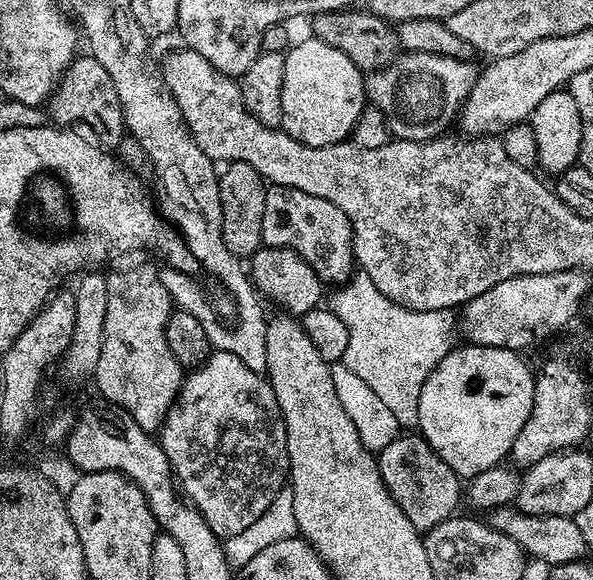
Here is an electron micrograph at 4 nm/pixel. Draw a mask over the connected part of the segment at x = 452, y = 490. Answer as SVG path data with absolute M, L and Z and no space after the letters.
M398 434L387 446L383 446L381 452L376 453L379 474L383 478L385 487L395 498L395 502L407 514L411 526L418 530L428 530L434 528L439 522L448 520L450 516L458 511L457 503L460 505L463 500L463 484L457 475L435 454L435 450L425 441L424 436L420 434Z

